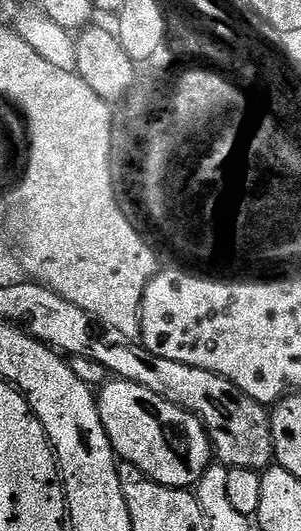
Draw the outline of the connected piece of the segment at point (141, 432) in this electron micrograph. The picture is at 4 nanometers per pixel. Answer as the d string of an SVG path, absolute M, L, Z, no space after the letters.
M116 378L100 389L96 401L113 451L124 463L141 468L155 482L189 490L205 477L205 471L214 463L208 430L198 416L186 412L180 404L173 404L135 382Z

